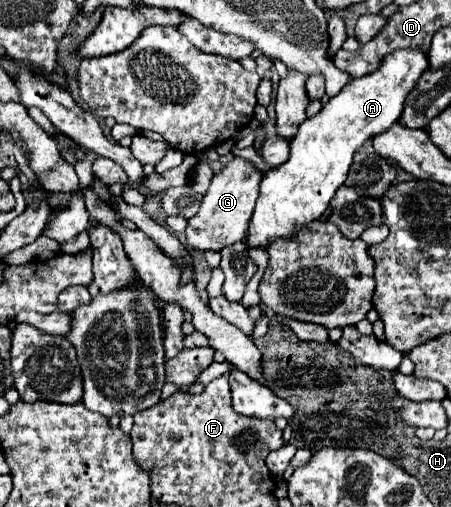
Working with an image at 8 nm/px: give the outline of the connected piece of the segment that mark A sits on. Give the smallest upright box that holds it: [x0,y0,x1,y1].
[244,50,428,250]

